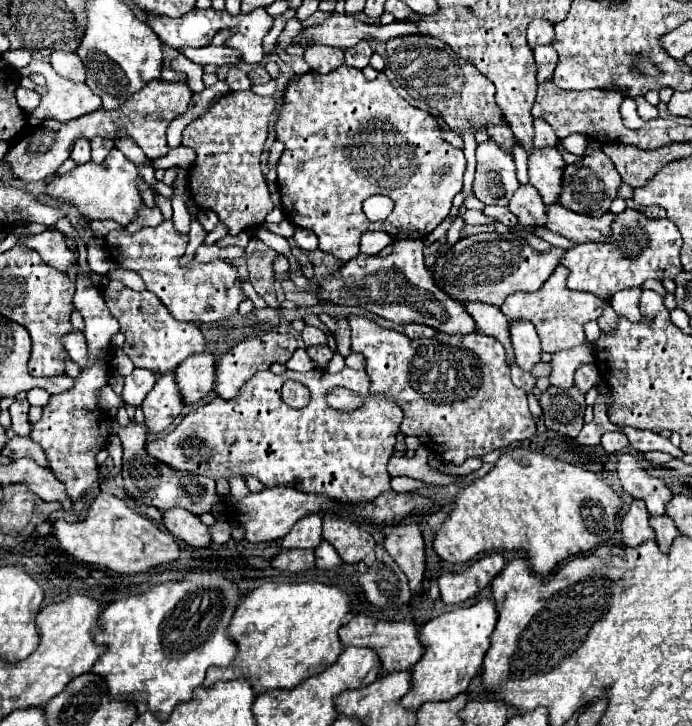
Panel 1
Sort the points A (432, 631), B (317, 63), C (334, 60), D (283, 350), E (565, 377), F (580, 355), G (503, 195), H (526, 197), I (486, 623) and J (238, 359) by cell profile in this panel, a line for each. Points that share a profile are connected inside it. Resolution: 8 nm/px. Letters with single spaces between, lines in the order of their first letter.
A I
B C
D J
E F
G
H

